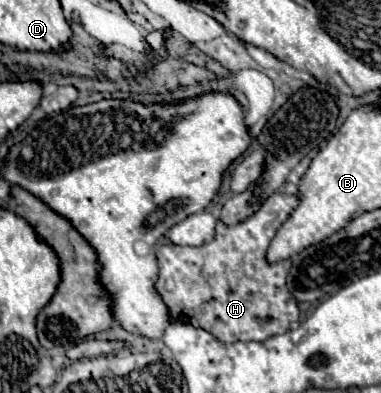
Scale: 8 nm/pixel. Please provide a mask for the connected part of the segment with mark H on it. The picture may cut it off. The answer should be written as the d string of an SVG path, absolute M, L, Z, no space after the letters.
M276 192L250 220L234 228L218 222L216 238L210 244L200 248L158 246L156 258L160 276L156 290L168 304L170 316L178 322L204 328L226 344L238 340L268 340L276 334L284 334L290 322L300 320L298 300L286 286L292 260L268 262L266 258L272 238L290 218L298 202L298 194Z

